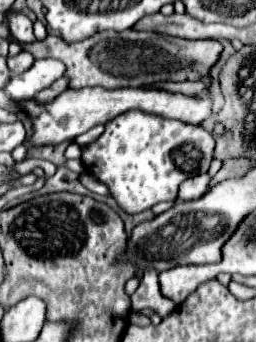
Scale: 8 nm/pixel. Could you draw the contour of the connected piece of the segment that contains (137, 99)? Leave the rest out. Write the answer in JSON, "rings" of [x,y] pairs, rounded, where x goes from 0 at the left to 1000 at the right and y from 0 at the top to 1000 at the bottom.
{"rings":[[[340,254],[309,266],[262,260],[184,307],[145,307],[137,295],[105,295],[90,301],[90,319],[129,348],[129,365],[137,365],[129,424],[184,424],[184,418],[285,412],[301,395],[363,377],[371,365],[410,365],[418,354],[512,319],[629,336],[652,348],[691,348],[746,365],[785,365],[832,336],[832,295],[816,284],[738,284],[715,272],[660,272],[637,260],[512,260],[512,254],[465,254],[465,260],[363,254],[355,260]]]}

